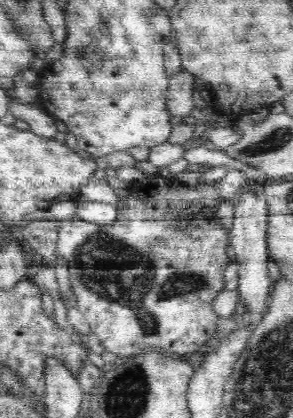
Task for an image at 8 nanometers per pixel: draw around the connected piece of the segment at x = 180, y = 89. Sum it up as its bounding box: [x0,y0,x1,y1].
[166,72,198,116]

